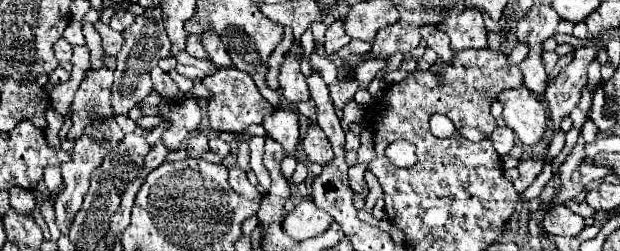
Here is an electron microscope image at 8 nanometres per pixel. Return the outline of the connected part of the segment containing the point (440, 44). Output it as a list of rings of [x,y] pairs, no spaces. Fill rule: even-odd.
[[[435,23],[423,25],[423,27],[421,27],[421,37],[423,37],[423,39],[427,41],[427,45],[439,55],[441,61],[451,61],[451,57],[455,55],[455,53],[451,51],[451,47],[449,47],[447,35],[445,35],[441,29],[437,29]]]

